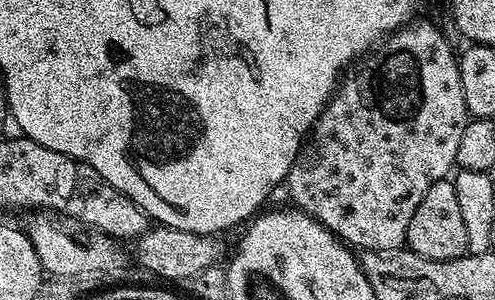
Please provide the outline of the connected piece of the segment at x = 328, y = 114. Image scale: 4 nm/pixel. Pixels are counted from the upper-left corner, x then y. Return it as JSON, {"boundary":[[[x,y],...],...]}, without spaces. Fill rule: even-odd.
{"boundary":[[[413,19],[403,28],[397,28],[387,39],[365,52],[355,64],[351,65],[350,70],[345,71],[340,83],[336,85],[335,92],[328,100],[328,105],[322,110],[316,125],[308,133],[307,140],[301,146],[300,153],[296,155],[288,171],[286,189],[288,188],[288,196],[292,199],[289,201],[307,216],[313,216],[318,223],[329,228],[335,236],[339,236],[345,244],[356,250],[385,252],[405,247],[406,230],[410,230],[410,218],[414,218],[414,210],[418,210],[422,194],[426,194],[426,190],[430,190],[434,182],[445,179],[456,168],[458,142],[462,138],[462,130],[466,130],[470,119],[466,110],[466,98],[462,98],[462,78],[457,53],[455,51],[452,53],[447,38],[430,21],[420,19]]]}

